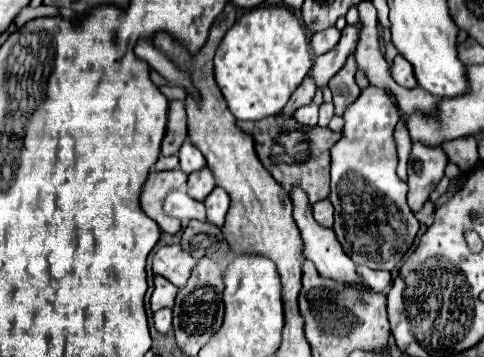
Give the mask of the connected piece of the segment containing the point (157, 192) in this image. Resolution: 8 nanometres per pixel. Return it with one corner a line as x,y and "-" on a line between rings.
181,168
167,172
151,172
141,190
141,210
159,224
161,232
177,234
181,230
181,222
175,218
167,218
163,212
163,196
171,188
181,188
187,182
187,174

